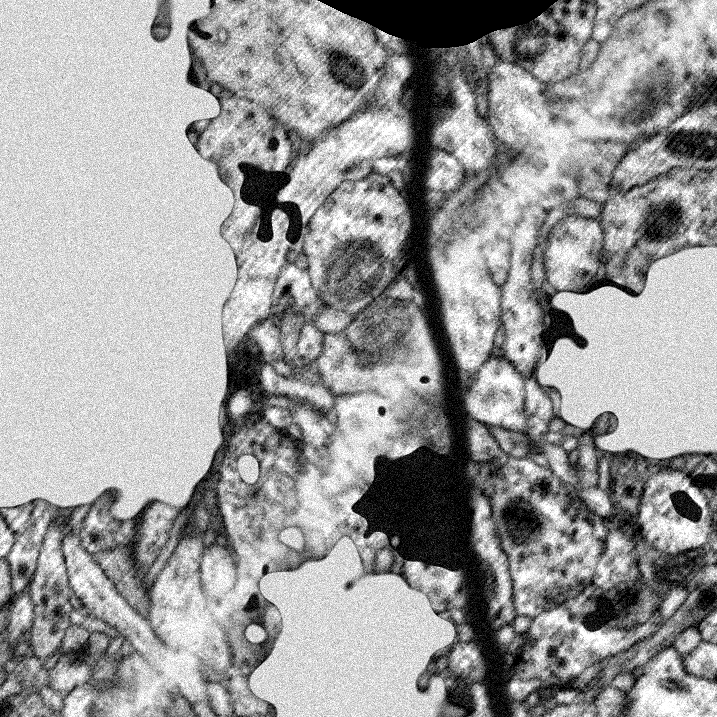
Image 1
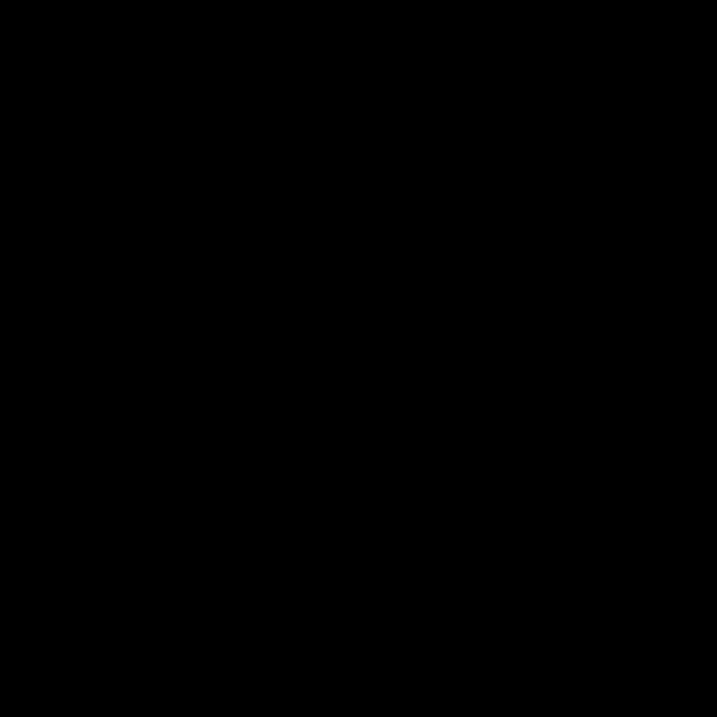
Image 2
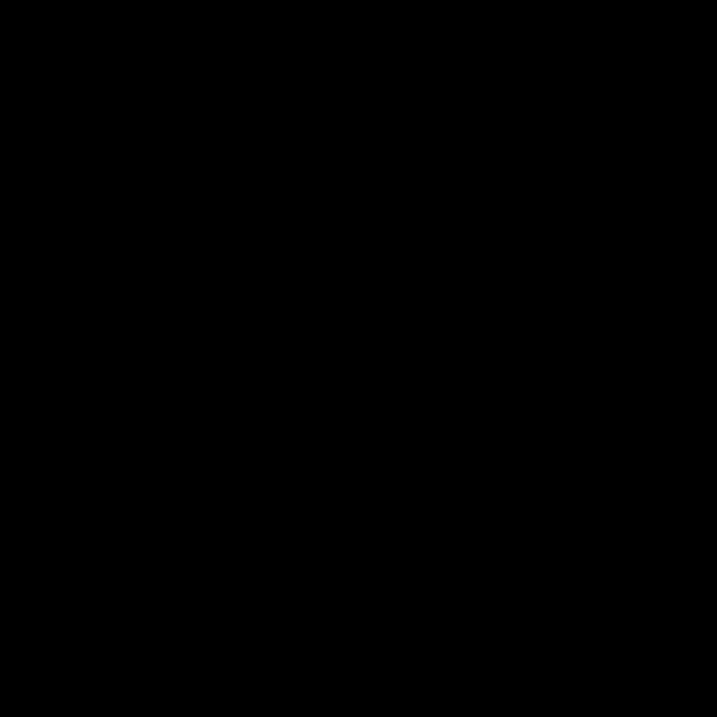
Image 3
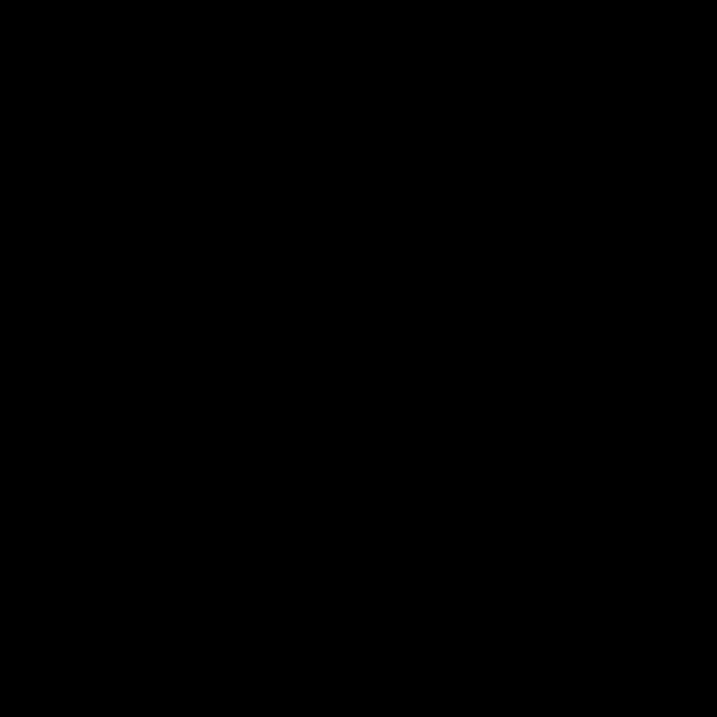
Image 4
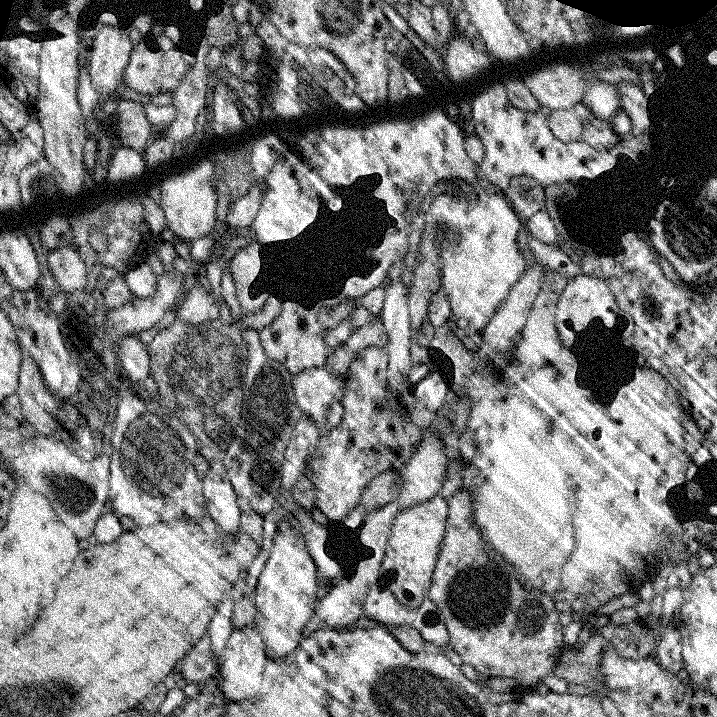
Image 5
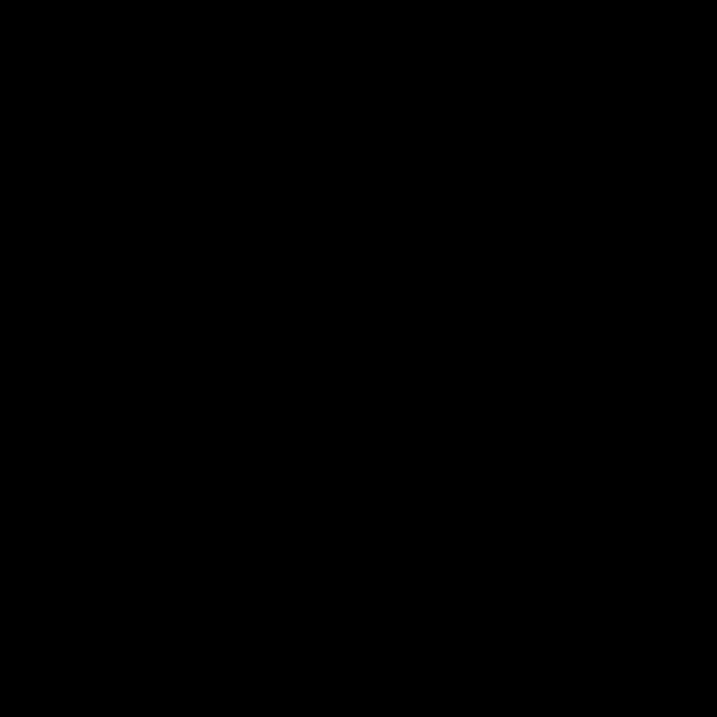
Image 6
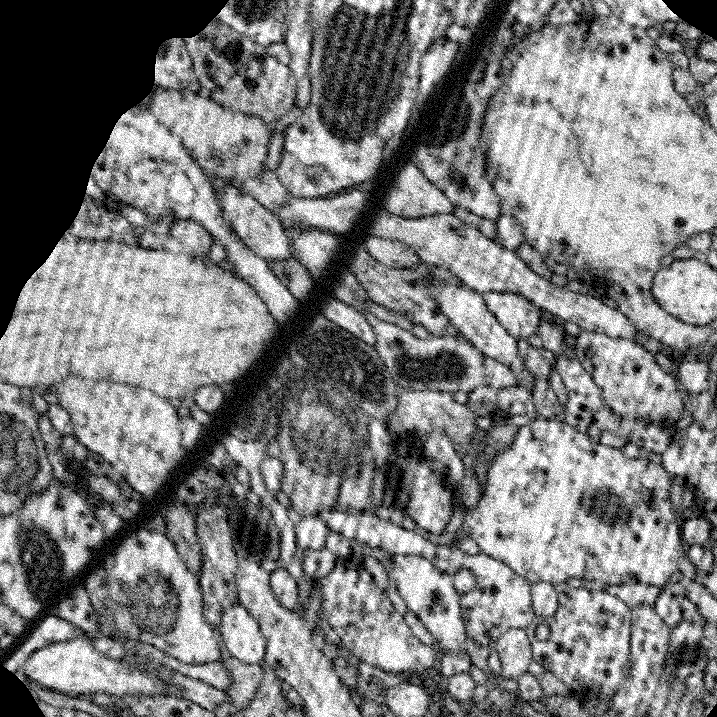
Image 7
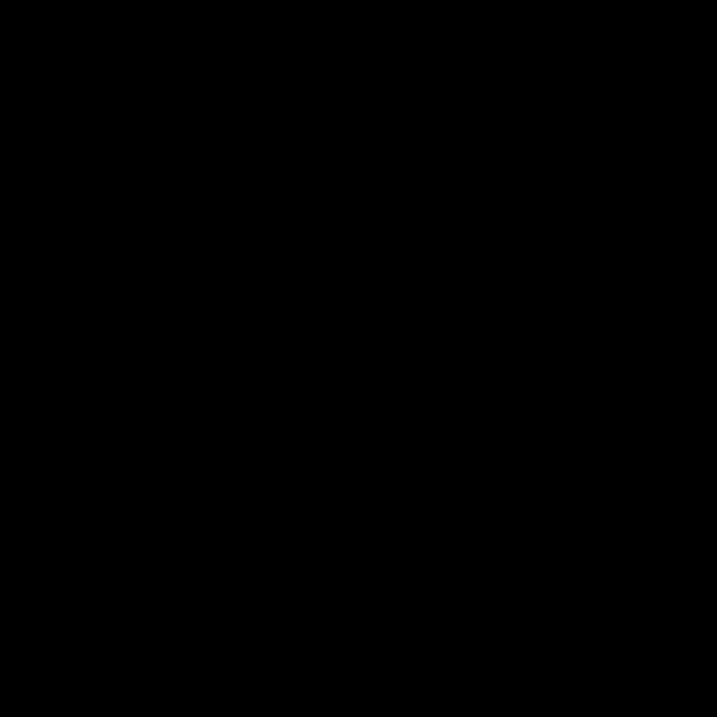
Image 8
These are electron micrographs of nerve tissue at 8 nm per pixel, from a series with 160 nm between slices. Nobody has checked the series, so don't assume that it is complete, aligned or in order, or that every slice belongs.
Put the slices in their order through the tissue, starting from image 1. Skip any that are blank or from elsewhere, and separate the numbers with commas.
1, 7, 5

